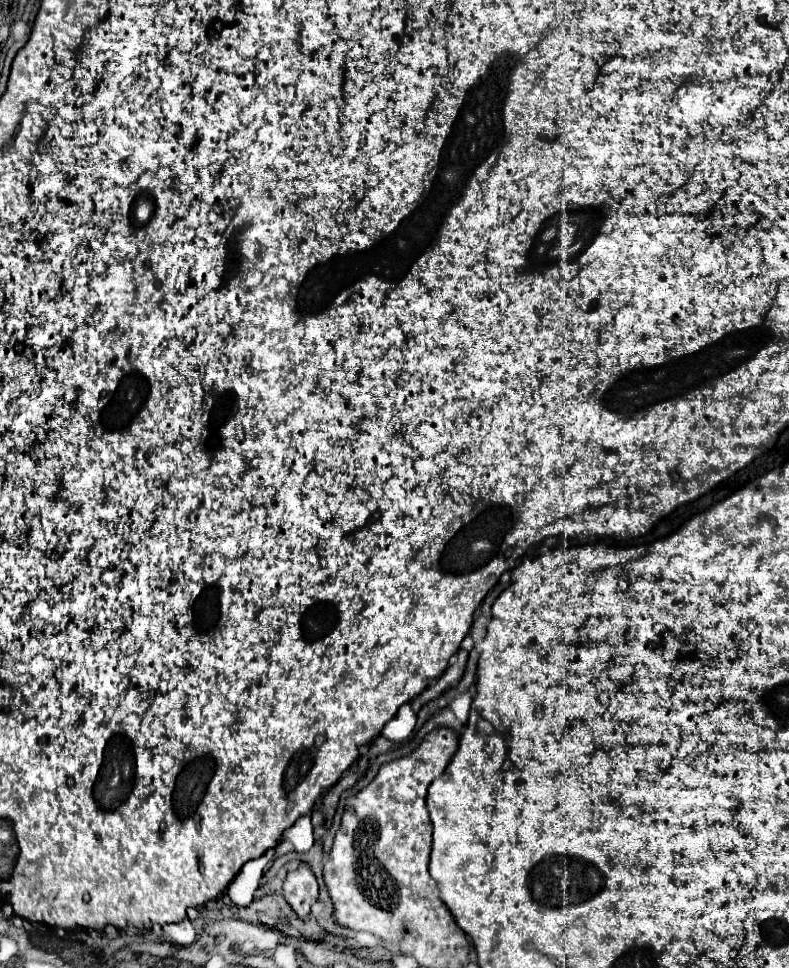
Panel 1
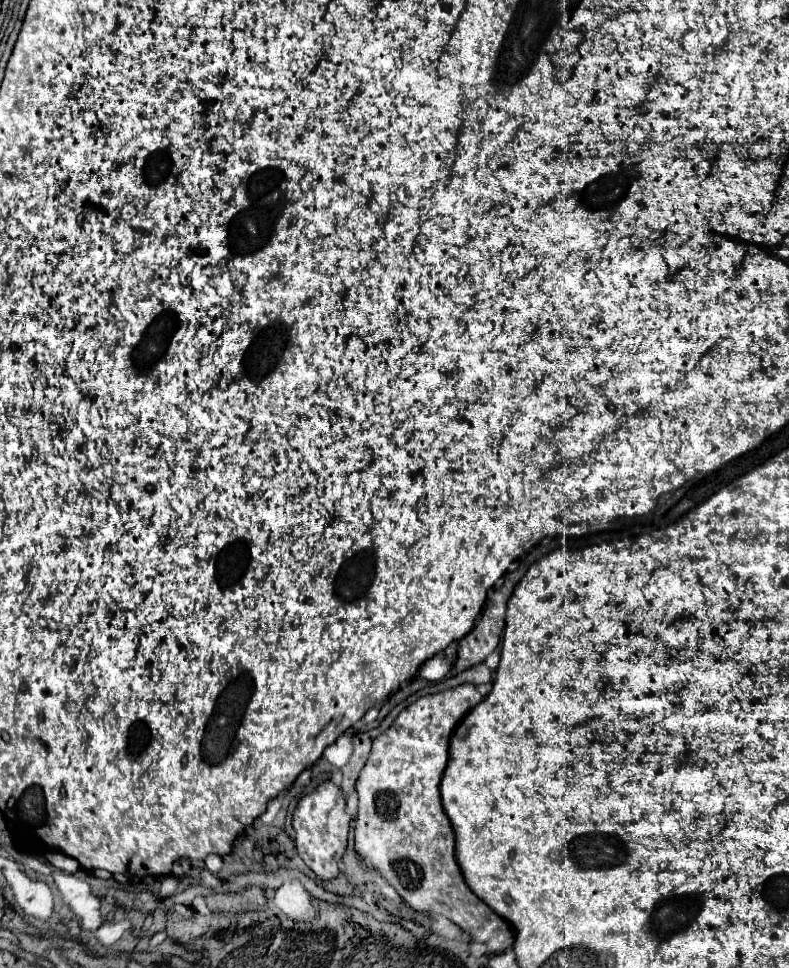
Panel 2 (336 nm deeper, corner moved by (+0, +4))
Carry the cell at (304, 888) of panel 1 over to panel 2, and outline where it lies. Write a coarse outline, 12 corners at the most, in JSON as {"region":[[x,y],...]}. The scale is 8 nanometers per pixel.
{"region":[[324,782],[292,816],[296,852],[324,882],[338,876],[350,816]]}

